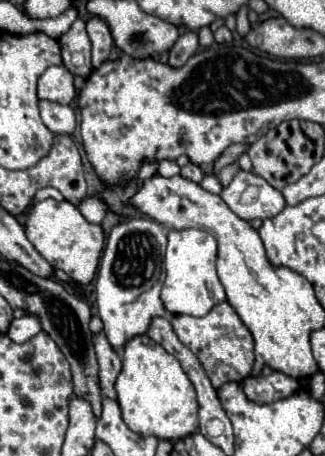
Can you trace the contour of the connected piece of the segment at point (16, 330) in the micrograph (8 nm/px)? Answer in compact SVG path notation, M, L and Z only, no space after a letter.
M24 314L22 318L14 318L10 328L8 328L8 336L14 340L14 342L26 342L30 340L32 336L36 336L40 332L40 320L36 320L36 316L28 316Z

